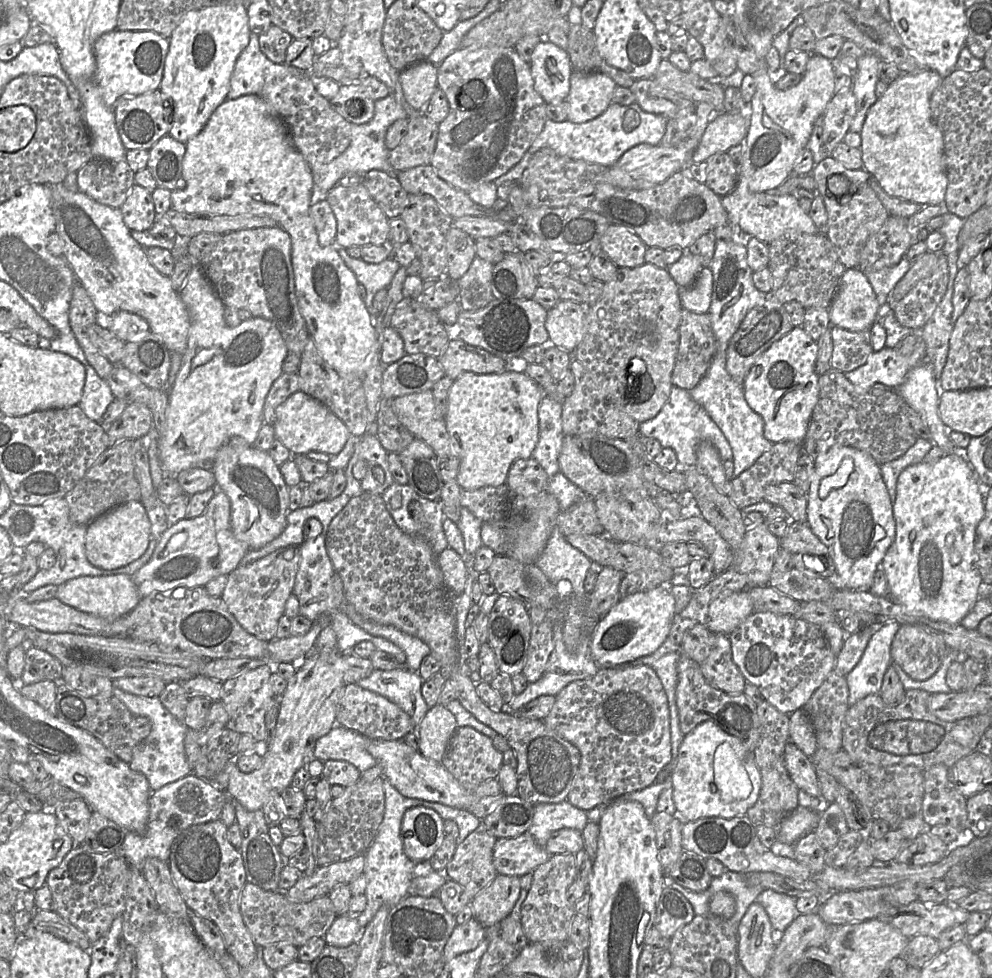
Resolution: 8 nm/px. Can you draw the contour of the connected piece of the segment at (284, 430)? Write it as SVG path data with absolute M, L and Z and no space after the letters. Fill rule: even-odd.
M301 390L290 395L276 408L276 421L273 427L276 439L289 449L292 456L305 455L311 451L334 456L352 436L343 421L328 407Z

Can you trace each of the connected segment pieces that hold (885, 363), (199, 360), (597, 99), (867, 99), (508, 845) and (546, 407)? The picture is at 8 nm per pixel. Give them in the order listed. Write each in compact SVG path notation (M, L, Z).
M922 339L918 340L909 355L902 355L896 347L884 346L879 351L873 351L863 365L845 372L845 376L864 392L870 392L876 382L896 389L904 382L911 368L924 362L925 355L925 342Z
M194 262L188 274L180 291L180 296L190 316L190 328L181 367L172 387L169 390L169 403L166 410L165 427L159 441L159 457L161 466L166 474L175 476L175 478L182 470L193 467L210 467L210 462L216 455L217 451L233 437L242 437L248 444L253 445L261 426L264 424L263 407L266 396L273 382L283 373L282 363L288 354L288 349L279 330L269 320L260 317L252 317L246 321L242 321L236 327L229 327L225 323L223 316L225 306L197 262Z
M573 70L566 98L568 121L580 124L601 115L612 103L616 86L609 76L599 71L584 73Z
M869 52L857 58L858 69L852 84L856 97L856 115L850 125L852 132L861 132L868 110L877 101L875 89L879 81L878 70L881 61L876 54Z
M527 832L515 838L497 839L493 863L499 875L518 876L532 873L551 855Z
M543 396L538 407L539 440L532 457L537 460L551 479L560 471L559 455L564 433L562 404Z

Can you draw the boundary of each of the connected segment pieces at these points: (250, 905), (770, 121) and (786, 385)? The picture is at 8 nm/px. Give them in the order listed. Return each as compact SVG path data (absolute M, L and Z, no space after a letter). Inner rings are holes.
M249 882L242 889L239 906L243 922L260 948L271 944L291 944L298 948L312 938L323 938L337 916L328 896L294 903L289 901L285 892L266 891Z
M811 53L811 56L809 58L809 61L807 62L806 69L803 73L803 78L802 80L795 85L794 87L791 87L787 90L779 90L774 86L774 80L773 76L776 75L775 71L770 71L770 70L759 70L752 74L753 79L755 81L756 89L755 93L752 97L751 100L751 105L752 105L752 113L751 113L751 119L750 119L750 126L747 132L747 135L745 137L744 141L744 152L742 155L742 159L738 166L738 181L739 181L739 175L744 176L744 178L747 180L748 187L752 192L767 192L770 190L774 190L778 186L780 186L793 172L793 167L802 153L802 151L807 148L807 143L809 141L809 138L811 136L813 126L815 121L824 113L825 108L829 101L833 98L835 95L835 86L834 86L834 67L833 63L831 60L828 58L820 55L820 54L815 54Z
M802 326L793 327L757 359L743 382L745 399L763 418L764 436L773 444L782 441L803 443L819 398L820 376L815 370L817 354L817 341Z

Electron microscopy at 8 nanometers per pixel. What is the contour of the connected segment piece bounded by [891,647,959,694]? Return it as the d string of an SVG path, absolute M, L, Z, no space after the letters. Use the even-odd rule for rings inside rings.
M948 647L947 653L937 669L937 671L926 680L915 680L909 677L903 669L895 662L891 662L891 666L895 669L899 679L905 690L921 689L931 693L947 693L950 692L949 686L946 684L946 672L951 664L955 661L959 651Z

